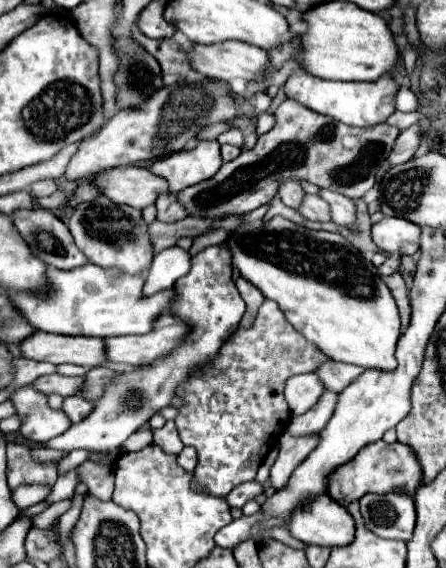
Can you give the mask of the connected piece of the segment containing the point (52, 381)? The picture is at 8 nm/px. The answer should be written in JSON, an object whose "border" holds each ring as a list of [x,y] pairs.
{"border":[[[51,374],[51,376],[41,376],[31,386],[35,386],[37,392],[43,392],[45,396],[59,394],[59,396],[67,398],[67,396],[77,394],[81,384],[83,384],[83,378],[65,378],[61,374]]]}

